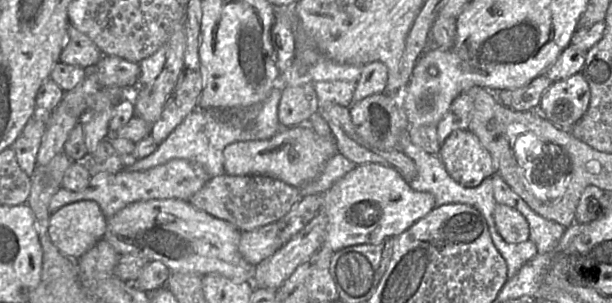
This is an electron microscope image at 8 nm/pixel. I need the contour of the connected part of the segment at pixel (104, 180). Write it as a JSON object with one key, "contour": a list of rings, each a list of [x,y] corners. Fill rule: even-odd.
{"contour":[[[172,159],[146,171],[99,172],[90,178],[88,187],[82,191],[74,192],[61,187],[52,196],[48,208],[52,213],[70,203],[91,200],[98,204],[107,220],[122,208],[137,201],[180,199],[189,202],[210,179],[200,165],[185,159]]]}

